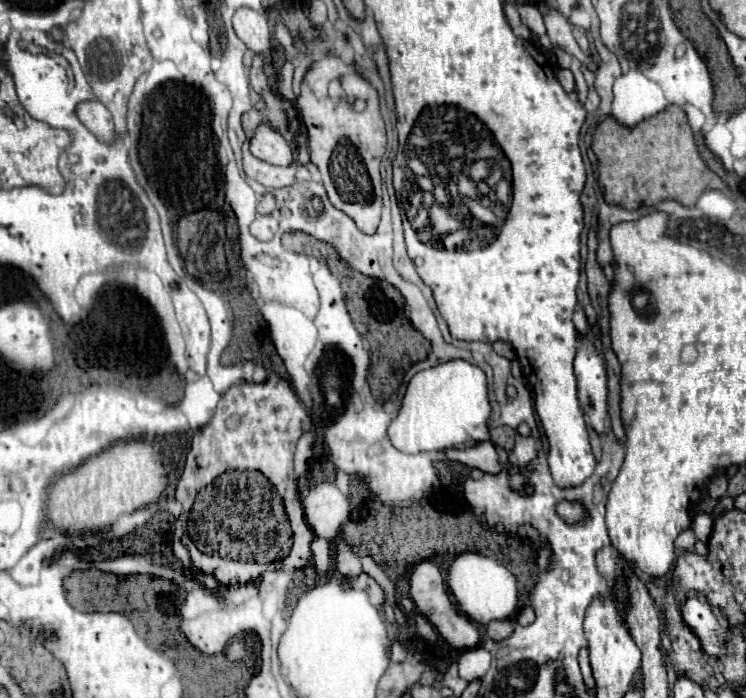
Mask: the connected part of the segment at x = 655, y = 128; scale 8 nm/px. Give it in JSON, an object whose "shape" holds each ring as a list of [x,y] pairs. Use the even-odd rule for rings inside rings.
{"shape":[[[667,106],[635,128],[623,128],[607,116],[595,128],[591,148],[599,158],[599,184],[605,188],[603,196],[607,204],[635,210],[643,204],[655,206],[661,200],[675,200],[685,208],[693,208],[697,198],[709,188],[727,192],[725,182],[699,156],[693,130],[681,106]]]}

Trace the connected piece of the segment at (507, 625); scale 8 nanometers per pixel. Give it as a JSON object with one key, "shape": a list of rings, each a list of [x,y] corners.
{"shape":[[[493,620],[487,624],[487,636],[491,640],[503,640],[513,632],[513,624],[509,620]]]}

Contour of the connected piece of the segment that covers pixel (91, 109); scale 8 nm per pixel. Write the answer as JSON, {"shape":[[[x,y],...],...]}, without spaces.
{"shape":[[[99,100],[83,102],[83,104],[79,104],[79,108],[75,108],[75,112],[77,112],[77,118],[87,126],[87,130],[91,130],[103,142],[115,140],[111,112]]]}

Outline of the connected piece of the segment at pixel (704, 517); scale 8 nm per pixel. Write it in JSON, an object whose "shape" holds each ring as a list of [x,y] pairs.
{"shape":[[[705,512],[695,514],[693,524],[691,524],[691,530],[695,532],[697,540],[701,540],[701,542],[705,542],[705,544],[707,544],[709,536],[711,536],[711,528],[713,528],[713,520],[711,520],[711,516],[709,516],[709,514],[705,514]]]}

